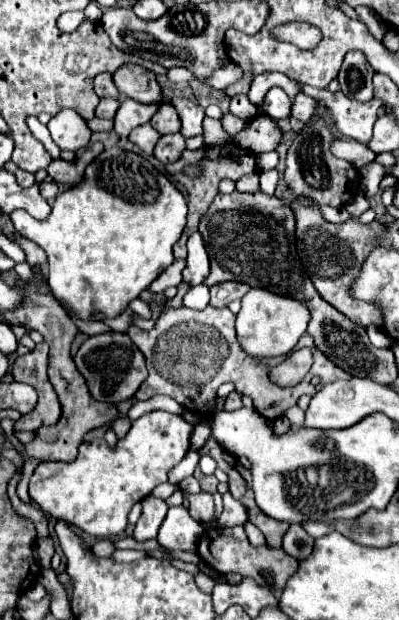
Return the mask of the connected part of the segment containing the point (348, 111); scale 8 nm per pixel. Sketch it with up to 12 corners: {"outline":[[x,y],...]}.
{"outline":[[301,85],[323,99],[339,135],[369,143],[379,99],[361,103],[343,93]]}

